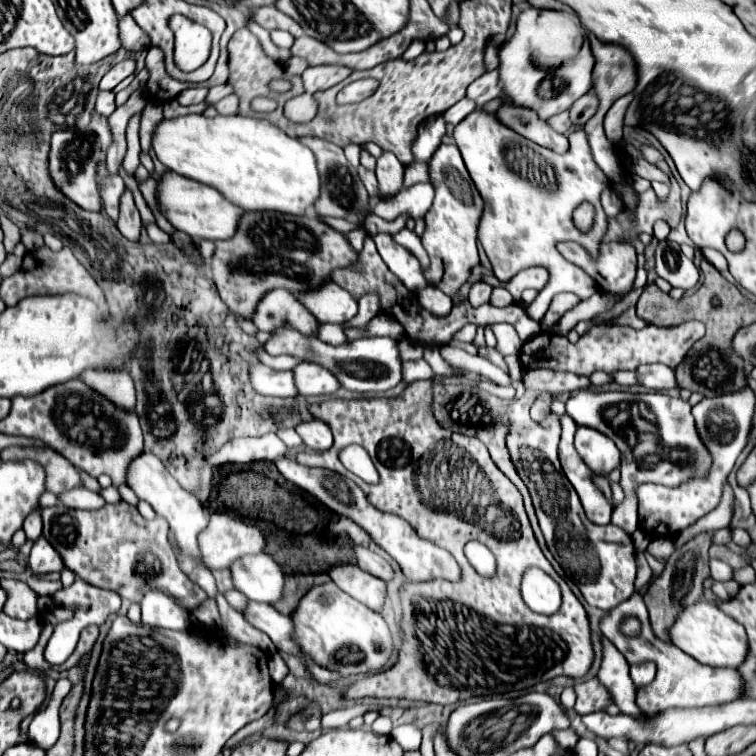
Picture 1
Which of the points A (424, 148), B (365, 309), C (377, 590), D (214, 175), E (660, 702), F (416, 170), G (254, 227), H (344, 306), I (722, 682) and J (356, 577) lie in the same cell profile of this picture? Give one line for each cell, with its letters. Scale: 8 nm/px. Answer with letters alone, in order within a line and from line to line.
A
B
C J
D
E I
F
G
H

